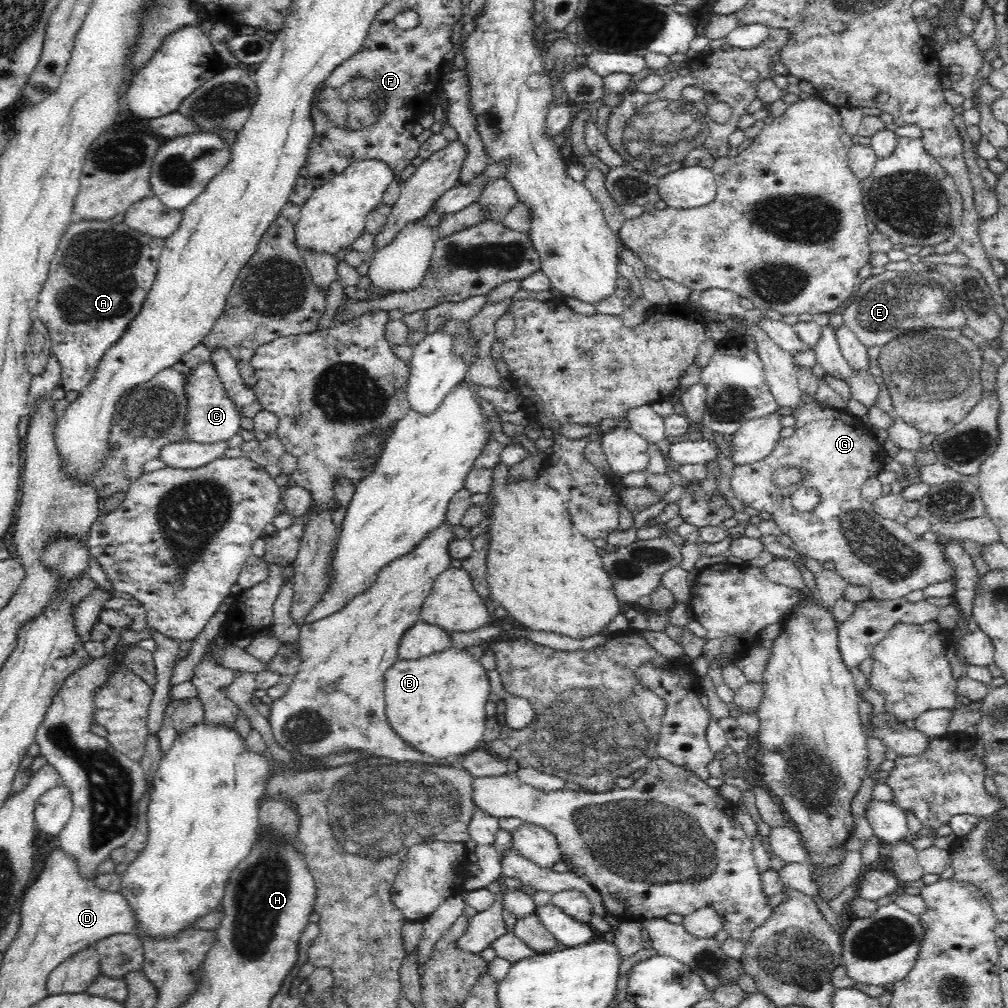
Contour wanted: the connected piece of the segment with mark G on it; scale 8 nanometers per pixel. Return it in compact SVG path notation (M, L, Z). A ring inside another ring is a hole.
M804 393L800 404L796 406L791 412L792 416L795 417L796 423L794 427L794 434L790 438L781 438L778 440L778 444L774 447L774 450L764 457L764 460L759 460L750 464L745 465L734 465L732 470L731 485L732 492L734 496L741 501L746 506L750 506L754 510L757 510L759 513L768 512L772 515L772 520L778 525L782 534L789 536L792 541L794 541L794 550L798 551L799 554L802 554L804 557L812 558L818 563L822 564L825 562L834 562L834 571L840 575L842 579L849 584L856 586L867 586L871 590L871 596L878 600L892 600L892 598L903 598L906 594L914 592L914 590L922 590L927 586L936 584L937 582L950 581L955 577L955 568L947 560L947 556L944 555L944 550L942 546L938 546L938 543L932 543L924 540L922 535L912 533L905 525L896 524L895 520L886 520L882 522L882 518L877 516L873 510L873 504L864 500L861 496L862 486L866 483L866 480L872 476L877 476L880 471L884 468L884 460L887 456L887 452L884 450L876 437L874 437L873 430L867 428L863 422L861 422L861 417L855 417L848 415L846 410L833 409L824 407L821 404L818 404L818 401L815 399L814 395ZM784 465L790 465L792 467L800 467L800 469L806 469L806 478L804 481L801 481L798 485L794 484L791 486L786 486L785 488L776 487L771 480L771 474L778 468ZM800 487L806 488L816 488L820 493L820 502L811 512L797 512L791 503L791 496L794 494Z

